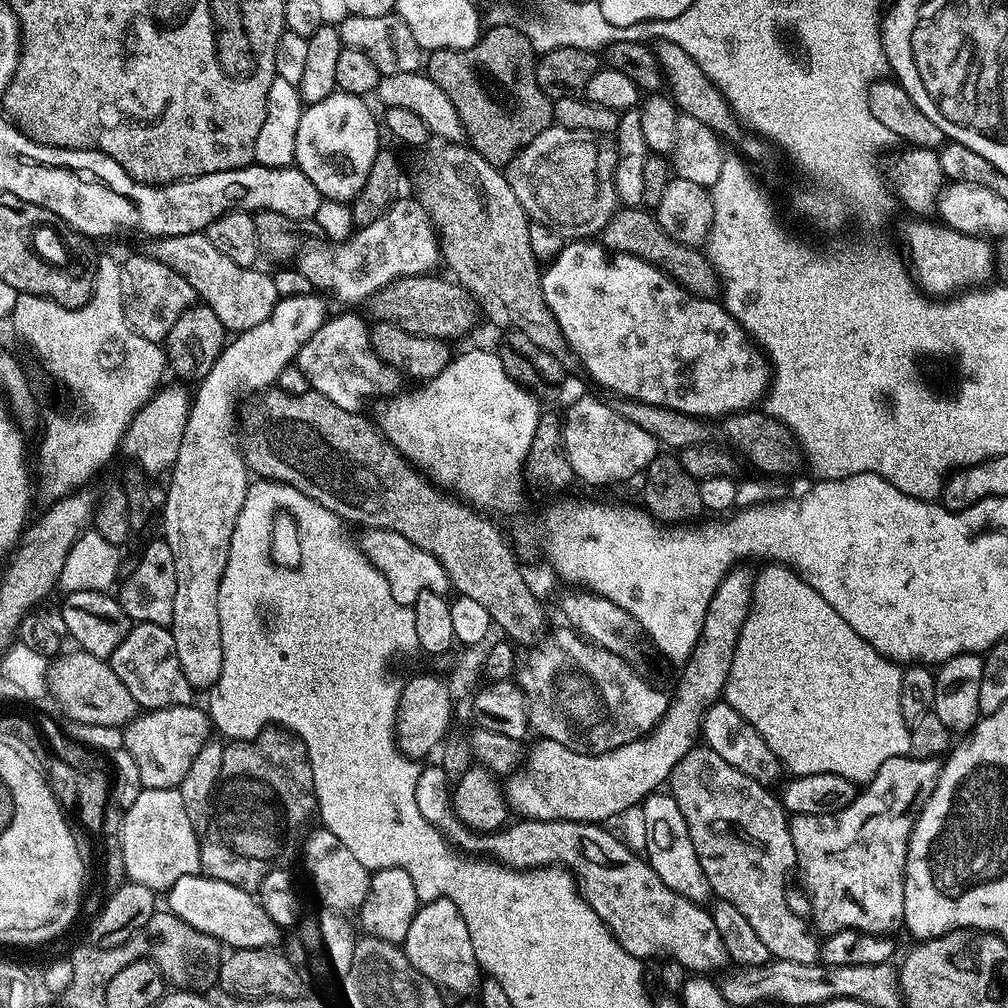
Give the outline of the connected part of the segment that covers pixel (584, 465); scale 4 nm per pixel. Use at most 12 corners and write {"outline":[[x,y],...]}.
{"outline":[[585,394],[562,429],[574,476],[620,484],[658,454],[653,436]]}

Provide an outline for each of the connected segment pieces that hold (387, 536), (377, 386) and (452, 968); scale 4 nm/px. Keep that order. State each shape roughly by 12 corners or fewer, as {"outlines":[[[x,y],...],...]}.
{"outlines":[[[389,528],[358,536],[360,551],[387,578],[400,604],[447,593],[434,554]],[[352,310],[325,319],[298,365],[311,391],[344,410],[395,393]],[[453,900],[421,903],[402,947],[456,996],[481,987],[466,918]]]}

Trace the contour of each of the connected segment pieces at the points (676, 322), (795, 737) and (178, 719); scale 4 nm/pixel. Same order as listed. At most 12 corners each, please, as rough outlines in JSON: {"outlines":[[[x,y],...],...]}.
{"outlines":[[[580,238],[543,269],[617,397],[747,412],[768,357],[723,303]],[[793,569],[723,699],[793,777],[909,755],[902,668]],[[203,707],[154,708],[122,732],[142,789],[179,788],[214,725]]]}

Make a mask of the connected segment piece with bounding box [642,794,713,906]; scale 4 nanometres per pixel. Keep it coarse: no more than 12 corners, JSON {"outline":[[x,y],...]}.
{"outline":[[671,794],[644,801],[648,864],[670,890],[713,895]]}

